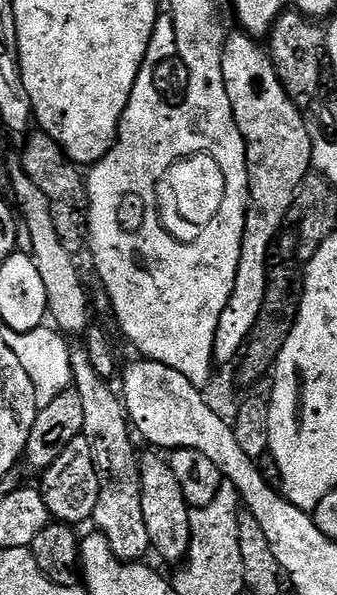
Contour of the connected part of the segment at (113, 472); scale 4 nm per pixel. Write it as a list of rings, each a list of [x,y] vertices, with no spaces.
[[[72,348],[71,367],[72,375],[74,377],[73,388],[76,393],[81,395],[81,408],[85,410],[85,423],[83,424],[82,436],[86,437],[89,444],[91,444],[91,453],[95,456],[95,468],[99,471],[99,498],[97,499],[97,507],[95,508],[93,514],[93,522],[95,521],[94,528],[103,534],[103,538],[105,538],[109,543],[109,547],[113,551],[113,555],[119,558],[120,561],[126,561],[128,563],[138,562],[140,559],[146,558],[143,556],[145,556],[146,553],[149,553],[149,550],[151,549],[151,540],[149,539],[149,531],[145,531],[145,515],[141,515],[141,483],[139,482],[140,466],[137,464],[137,457],[135,461],[135,445],[133,442],[131,442],[131,437],[133,438],[133,429],[129,424],[127,410],[121,400],[120,394],[116,392],[116,390],[114,393],[114,391],[111,390],[109,386],[107,386],[110,385],[108,378],[97,375],[97,371],[93,371],[91,356],[87,354],[86,348]]]

